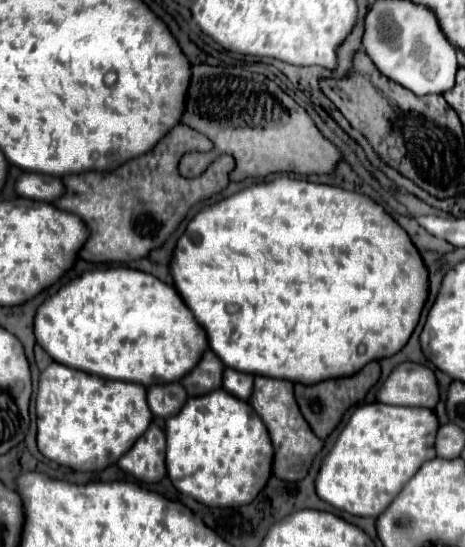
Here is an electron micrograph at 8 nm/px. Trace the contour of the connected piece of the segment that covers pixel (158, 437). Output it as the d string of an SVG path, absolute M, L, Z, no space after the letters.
M152 423L150 429L136 441L136 445L120 457L118 465L142 483L158 483L166 475L164 445L164 431Z

